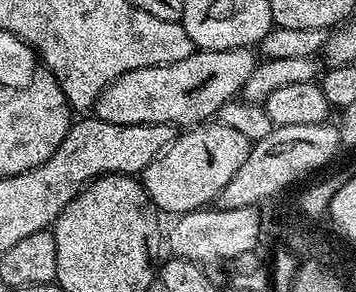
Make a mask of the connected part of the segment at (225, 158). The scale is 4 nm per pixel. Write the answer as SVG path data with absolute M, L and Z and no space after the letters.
M200 122L180 131L176 135L175 141L158 158L149 162L149 166L141 174L143 189L160 213L182 214L206 209L218 197L219 192L229 182L229 178L233 178L233 174L237 174L237 170L241 170L241 162L245 162L245 158L251 152L251 146L252 141L247 140L245 134L241 134L229 126L218 122Z

